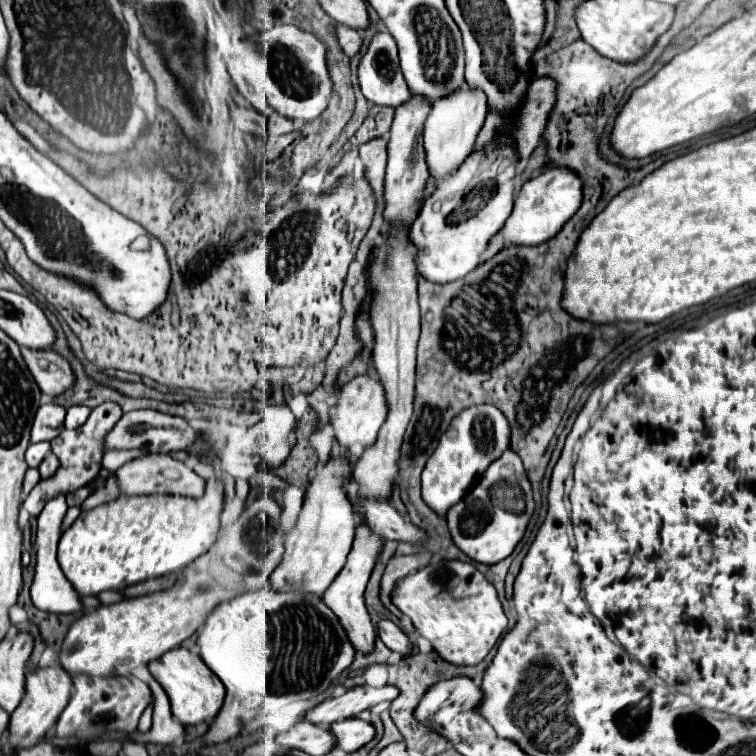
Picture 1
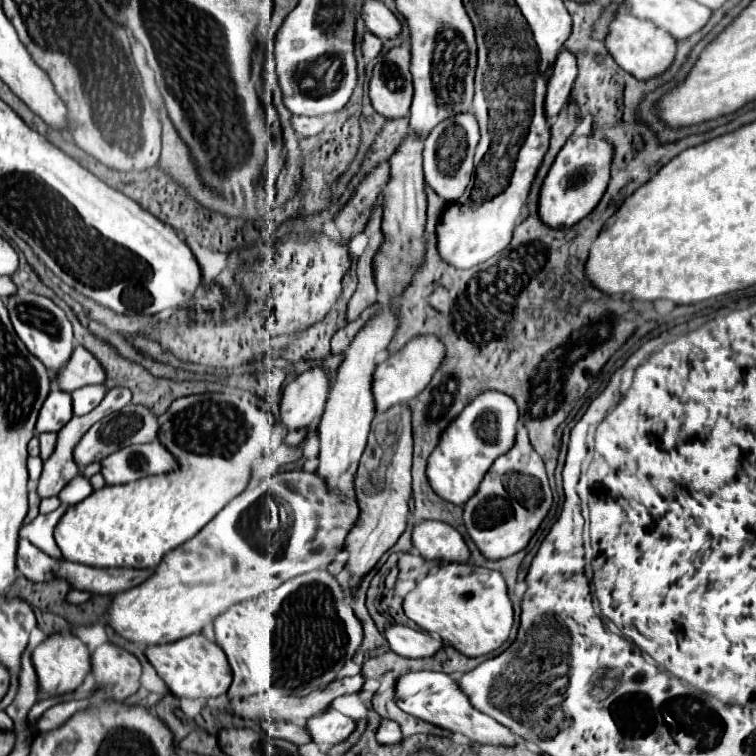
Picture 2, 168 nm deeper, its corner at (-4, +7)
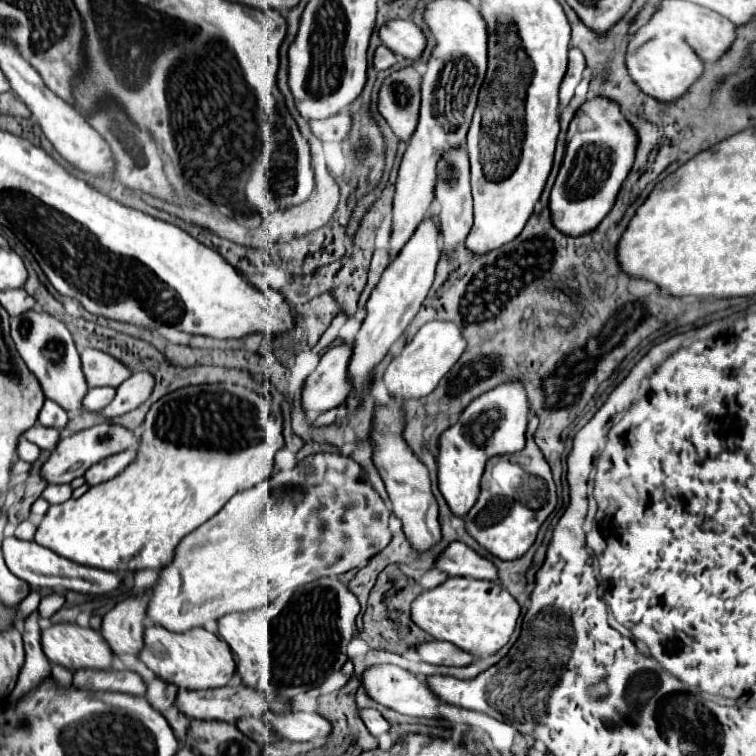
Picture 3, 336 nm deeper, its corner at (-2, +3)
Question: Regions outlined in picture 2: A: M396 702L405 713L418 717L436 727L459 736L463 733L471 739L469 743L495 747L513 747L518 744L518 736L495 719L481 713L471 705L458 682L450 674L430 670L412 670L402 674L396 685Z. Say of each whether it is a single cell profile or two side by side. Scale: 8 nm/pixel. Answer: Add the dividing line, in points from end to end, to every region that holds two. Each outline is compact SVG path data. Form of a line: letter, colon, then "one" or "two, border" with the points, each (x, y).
A: one

